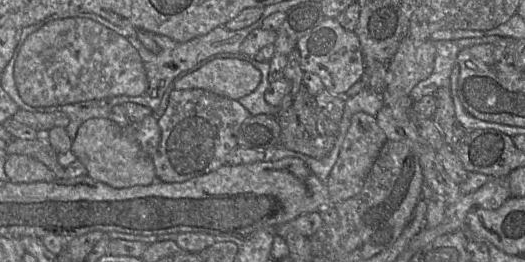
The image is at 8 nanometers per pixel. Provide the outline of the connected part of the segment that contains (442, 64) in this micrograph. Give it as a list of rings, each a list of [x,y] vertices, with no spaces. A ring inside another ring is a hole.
[[[485,36],[482,38],[435,41],[436,54],[433,72],[411,90],[410,97],[412,100],[414,102],[419,101],[424,96],[434,95],[440,88],[449,88],[450,75],[457,64],[457,55],[462,49],[474,45],[493,43],[500,38],[500,36]]]

